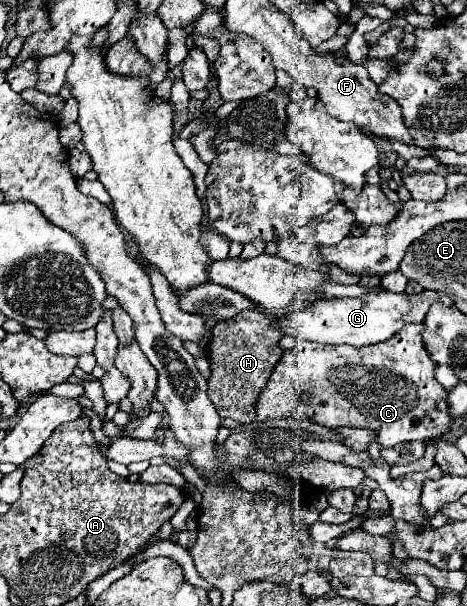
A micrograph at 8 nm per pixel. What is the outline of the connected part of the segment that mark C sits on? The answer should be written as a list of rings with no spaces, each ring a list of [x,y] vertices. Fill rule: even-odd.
[[[409,324],[401,328],[393,338],[377,342],[373,346],[329,346],[319,342],[299,342],[295,348],[285,350],[277,362],[261,398],[257,402],[257,420],[265,422],[269,418],[303,418],[317,412],[317,422],[331,428],[367,428],[377,434],[377,442],[383,448],[391,448],[399,442],[411,440],[433,440],[445,434],[451,426],[449,418],[449,400],[445,390],[433,378],[433,362],[423,350],[421,342],[421,324]],[[309,392],[313,396],[311,406],[301,402],[301,394]]]

